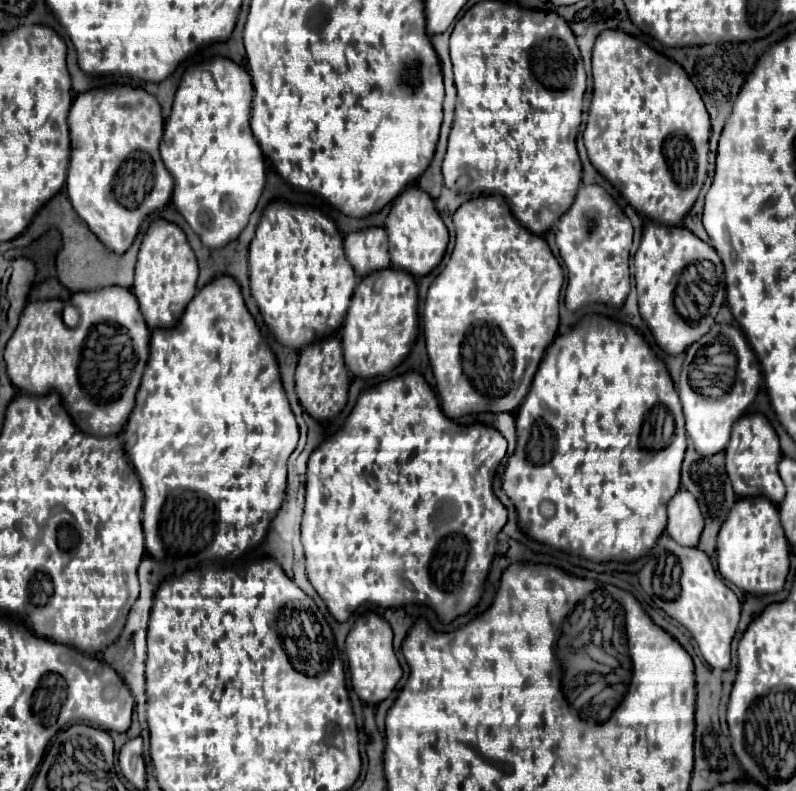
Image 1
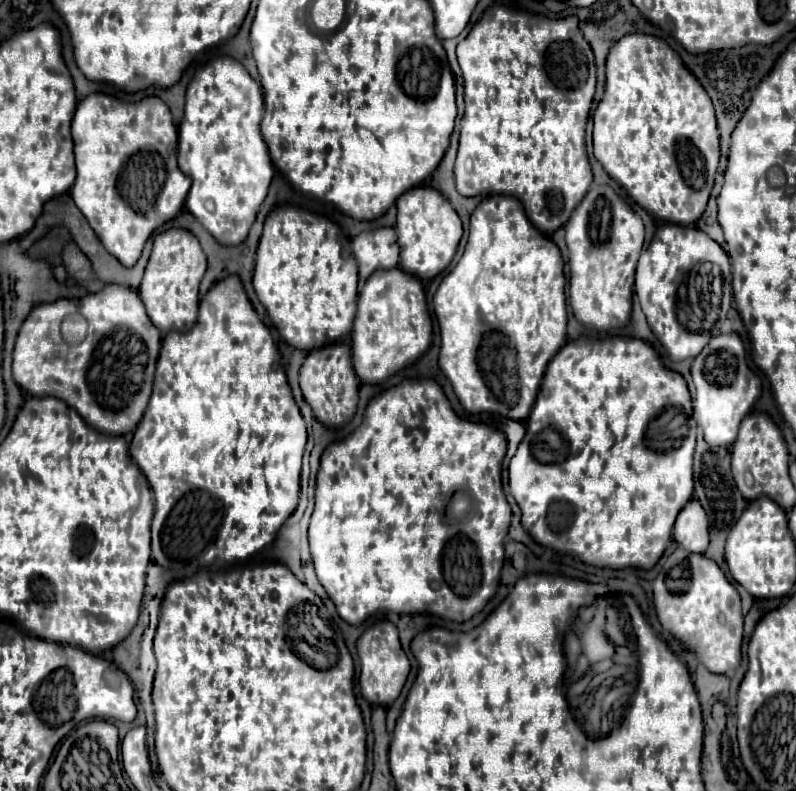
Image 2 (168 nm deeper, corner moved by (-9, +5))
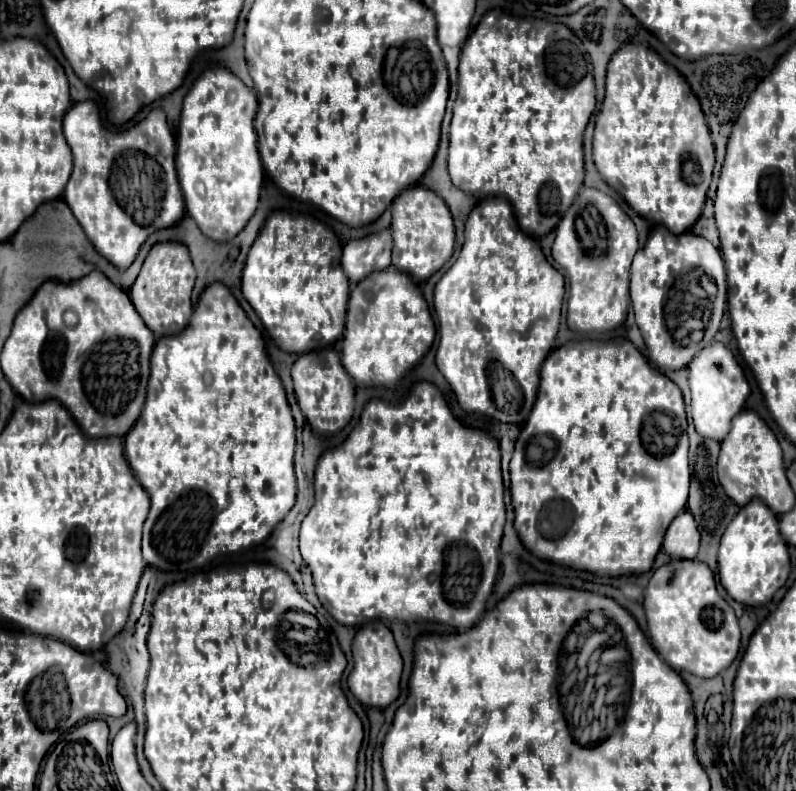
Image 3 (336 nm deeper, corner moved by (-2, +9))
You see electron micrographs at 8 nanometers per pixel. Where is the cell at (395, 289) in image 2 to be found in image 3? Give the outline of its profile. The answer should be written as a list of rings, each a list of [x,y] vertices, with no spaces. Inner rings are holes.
[[[395,267],[375,271],[359,281],[349,297],[341,363],[355,383],[377,387],[395,385],[405,371],[419,363],[435,339],[435,325],[421,289]]]

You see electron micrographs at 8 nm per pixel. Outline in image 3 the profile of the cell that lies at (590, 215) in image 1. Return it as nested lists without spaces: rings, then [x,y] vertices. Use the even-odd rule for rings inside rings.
[[[581,187],[575,203],[559,221],[553,243],[553,259],[569,275],[567,325],[573,331],[609,331],[625,321],[629,309],[629,267],[637,247],[635,223],[617,201],[599,189]],[[587,203],[591,203],[595,211],[585,211]],[[577,233],[583,237],[583,247]]]

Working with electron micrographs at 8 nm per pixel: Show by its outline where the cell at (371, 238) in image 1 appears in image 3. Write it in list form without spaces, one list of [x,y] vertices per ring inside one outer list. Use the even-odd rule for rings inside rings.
[[[389,229],[353,239],[343,247],[343,271],[347,273],[351,283],[357,283],[373,271],[387,269],[391,265],[391,249],[393,239]]]

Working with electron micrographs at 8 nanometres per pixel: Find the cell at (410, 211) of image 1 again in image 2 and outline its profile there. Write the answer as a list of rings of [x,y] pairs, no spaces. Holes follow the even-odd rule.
[[[414,187],[400,195],[398,203],[398,217],[396,217],[396,231],[398,231],[398,245],[400,245],[400,269],[416,275],[418,279],[434,279],[442,273],[460,243],[462,237],[462,221],[458,213],[452,209],[448,199],[444,199],[432,187]]]

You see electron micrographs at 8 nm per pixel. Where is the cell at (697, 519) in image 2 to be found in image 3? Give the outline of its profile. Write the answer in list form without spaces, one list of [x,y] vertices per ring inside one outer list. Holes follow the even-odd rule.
[[[685,509],[669,525],[663,541],[663,551],[673,559],[695,559],[699,549],[699,531],[693,515]]]

